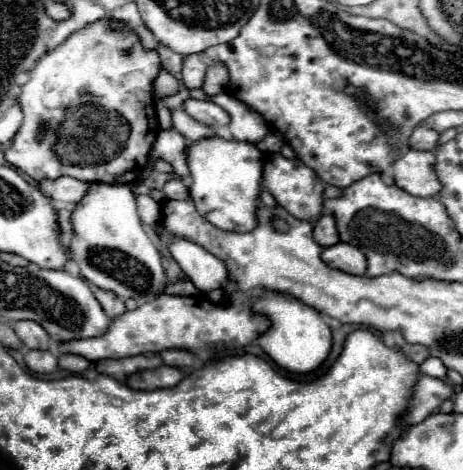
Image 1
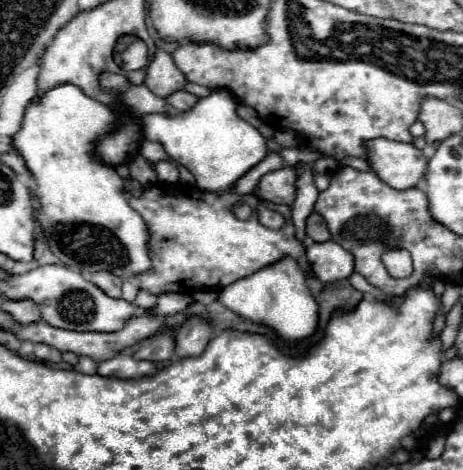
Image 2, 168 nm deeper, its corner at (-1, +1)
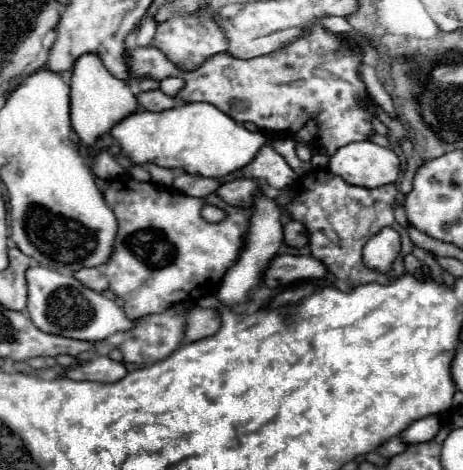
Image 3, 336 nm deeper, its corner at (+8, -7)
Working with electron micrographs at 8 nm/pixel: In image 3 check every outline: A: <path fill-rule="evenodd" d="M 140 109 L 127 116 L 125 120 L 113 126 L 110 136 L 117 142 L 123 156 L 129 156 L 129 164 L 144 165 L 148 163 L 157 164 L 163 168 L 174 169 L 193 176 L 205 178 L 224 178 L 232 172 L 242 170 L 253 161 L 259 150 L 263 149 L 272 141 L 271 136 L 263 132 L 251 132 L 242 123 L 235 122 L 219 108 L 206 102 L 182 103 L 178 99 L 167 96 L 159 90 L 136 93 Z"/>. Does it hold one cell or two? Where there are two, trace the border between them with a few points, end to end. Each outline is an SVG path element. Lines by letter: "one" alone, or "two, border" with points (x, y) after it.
A: two, border (179, 102), (163, 111), (140, 109)

